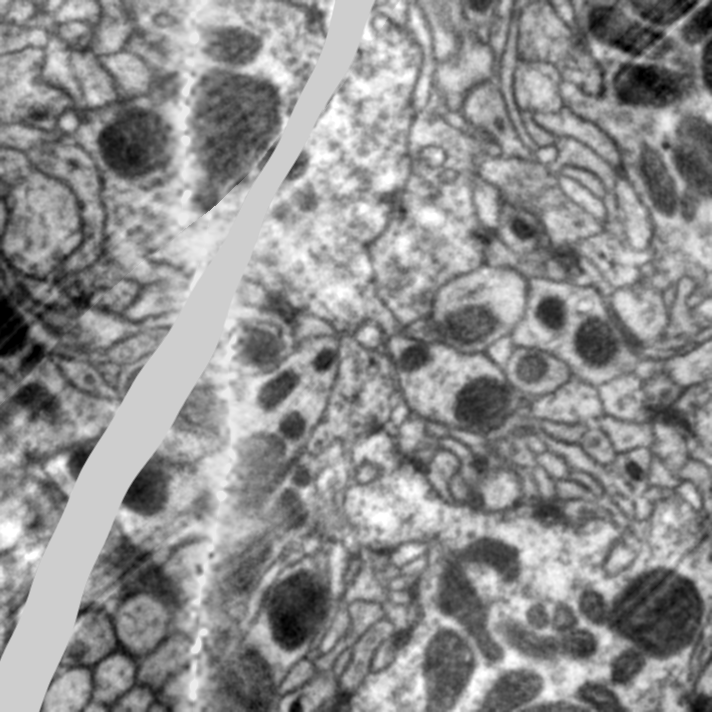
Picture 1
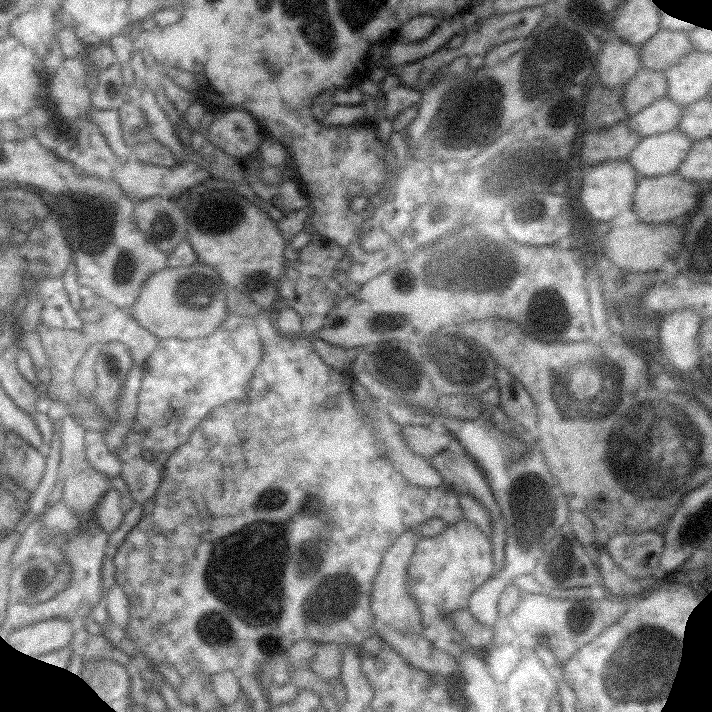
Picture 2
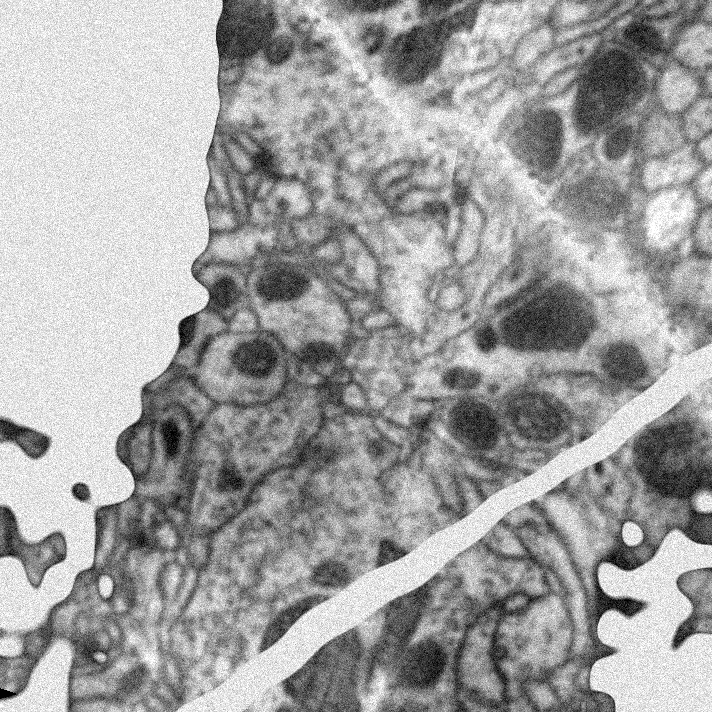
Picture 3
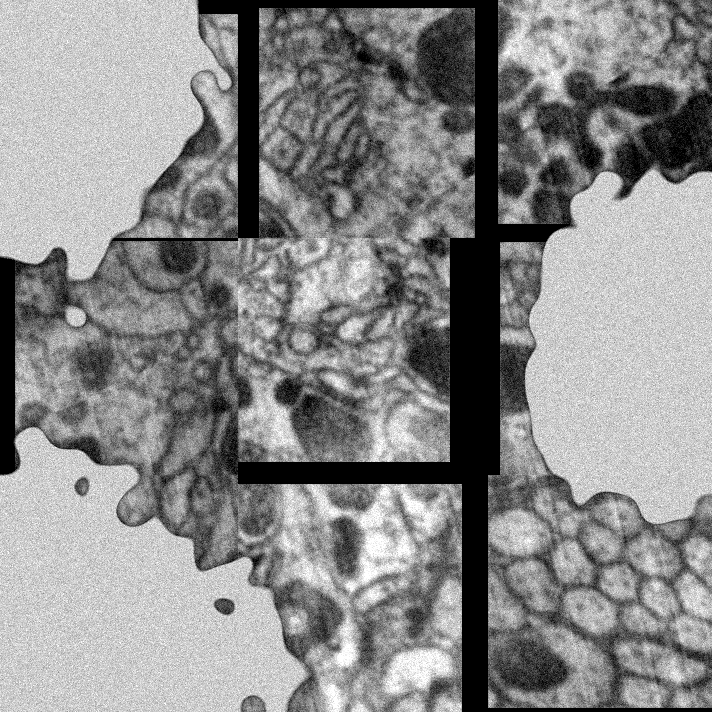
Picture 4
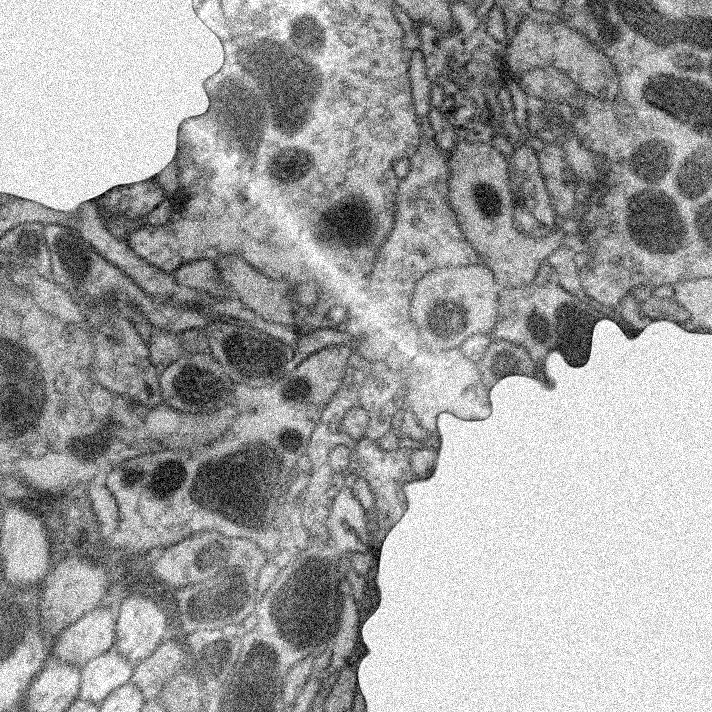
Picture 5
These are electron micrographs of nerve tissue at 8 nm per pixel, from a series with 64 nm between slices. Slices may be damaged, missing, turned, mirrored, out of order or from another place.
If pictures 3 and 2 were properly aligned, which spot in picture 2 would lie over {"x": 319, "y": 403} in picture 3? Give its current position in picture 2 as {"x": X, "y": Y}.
{"x": 259, "y": 333}

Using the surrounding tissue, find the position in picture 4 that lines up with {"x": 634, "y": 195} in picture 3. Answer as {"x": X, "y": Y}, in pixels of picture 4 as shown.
{"x": 511, "y": 491}

